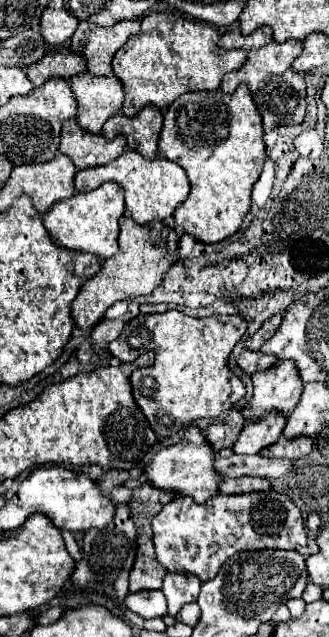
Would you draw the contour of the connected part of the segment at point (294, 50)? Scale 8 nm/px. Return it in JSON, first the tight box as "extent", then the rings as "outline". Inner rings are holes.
{"extent":[222,40,306,132],"outline":[[[286,40],[282,44],[270,42],[264,48],[250,50],[244,66],[234,72],[228,72],[222,78],[222,90],[230,94],[238,88],[238,84],[246,82],[254,94],[266,132],[280,124],[300,124],[306,112],[306,84],[304,84],[304,78],[292,68],[292,62],[300,54],[302,54],[302,42],[298,40]]]}

